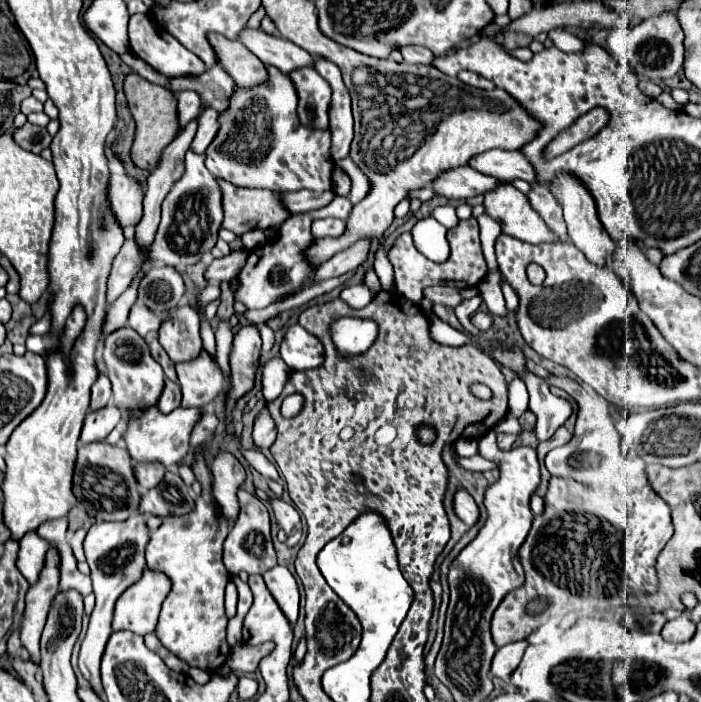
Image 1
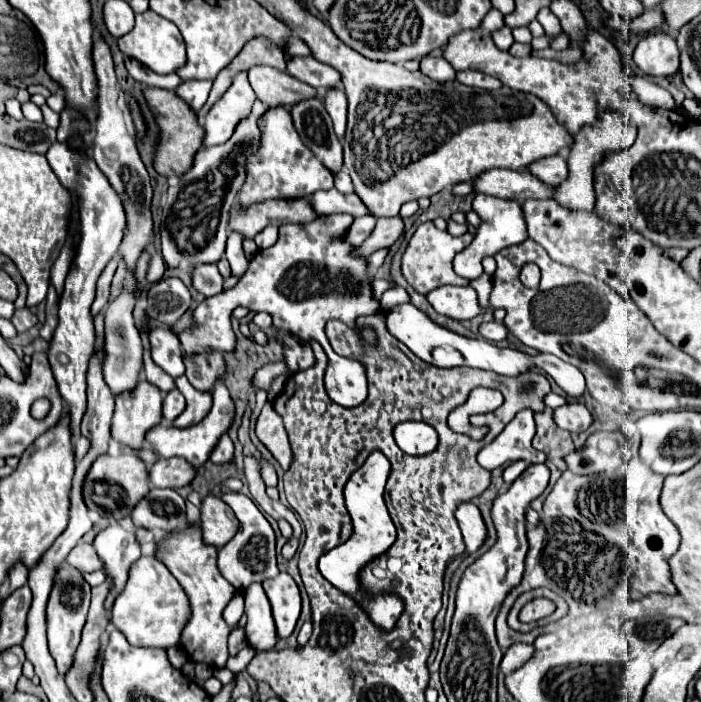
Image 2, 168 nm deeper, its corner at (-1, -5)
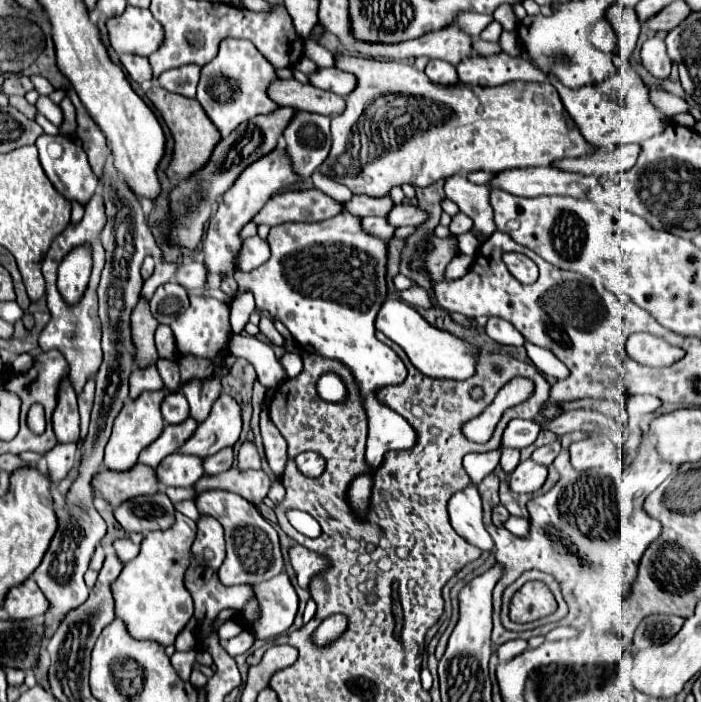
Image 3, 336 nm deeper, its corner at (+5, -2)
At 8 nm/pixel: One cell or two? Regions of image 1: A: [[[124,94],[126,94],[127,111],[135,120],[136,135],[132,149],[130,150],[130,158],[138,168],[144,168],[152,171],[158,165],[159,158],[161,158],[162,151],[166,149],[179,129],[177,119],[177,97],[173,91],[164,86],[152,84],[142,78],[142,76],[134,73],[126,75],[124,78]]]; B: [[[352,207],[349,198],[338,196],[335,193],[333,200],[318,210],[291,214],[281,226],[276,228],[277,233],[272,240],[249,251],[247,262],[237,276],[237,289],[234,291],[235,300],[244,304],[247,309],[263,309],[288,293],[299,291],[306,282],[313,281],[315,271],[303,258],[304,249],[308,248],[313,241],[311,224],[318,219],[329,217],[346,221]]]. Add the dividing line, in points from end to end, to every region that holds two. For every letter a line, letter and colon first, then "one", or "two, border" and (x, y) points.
A: one
B: one

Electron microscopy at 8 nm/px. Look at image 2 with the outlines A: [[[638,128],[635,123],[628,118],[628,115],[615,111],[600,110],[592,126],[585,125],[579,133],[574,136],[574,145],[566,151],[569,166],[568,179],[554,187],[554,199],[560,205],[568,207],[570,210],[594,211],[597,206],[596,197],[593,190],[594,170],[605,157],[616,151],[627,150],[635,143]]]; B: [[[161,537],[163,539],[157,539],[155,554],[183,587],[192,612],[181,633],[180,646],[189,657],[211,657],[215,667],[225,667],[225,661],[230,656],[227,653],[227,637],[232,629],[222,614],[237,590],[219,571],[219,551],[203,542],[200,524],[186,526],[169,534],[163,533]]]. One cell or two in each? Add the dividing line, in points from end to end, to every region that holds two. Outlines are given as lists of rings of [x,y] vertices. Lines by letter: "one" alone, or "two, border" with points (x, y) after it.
A: one
B: one

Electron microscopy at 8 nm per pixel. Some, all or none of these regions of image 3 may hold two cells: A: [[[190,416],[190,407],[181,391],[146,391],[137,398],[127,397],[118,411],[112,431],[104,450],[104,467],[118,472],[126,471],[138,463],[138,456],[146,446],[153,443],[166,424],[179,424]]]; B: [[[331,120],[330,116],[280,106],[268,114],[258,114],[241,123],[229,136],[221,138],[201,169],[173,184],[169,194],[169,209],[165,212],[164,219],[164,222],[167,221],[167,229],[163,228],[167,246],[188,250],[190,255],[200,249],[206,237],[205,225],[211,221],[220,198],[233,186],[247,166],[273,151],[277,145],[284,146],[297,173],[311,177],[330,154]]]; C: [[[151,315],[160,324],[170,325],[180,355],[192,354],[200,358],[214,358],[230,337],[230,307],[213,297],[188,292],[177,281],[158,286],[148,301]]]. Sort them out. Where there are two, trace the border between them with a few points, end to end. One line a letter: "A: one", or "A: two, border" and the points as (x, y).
A: two, border (167, 391), (159, 404), (162, 418), (166, 423)
B: two, border (296, 110), (282, 131), (282, 143)
C: two, border (189, 292), (187, 295), (188, 305), (170, 325)

